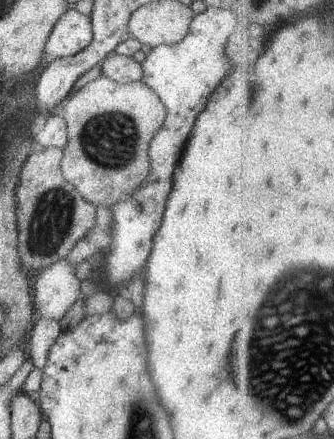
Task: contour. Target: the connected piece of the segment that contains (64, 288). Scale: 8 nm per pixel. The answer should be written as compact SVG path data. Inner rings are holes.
M65 258L41 269L33 283L32 305L40 318L59 321L77 299L84 296L83 282Z

